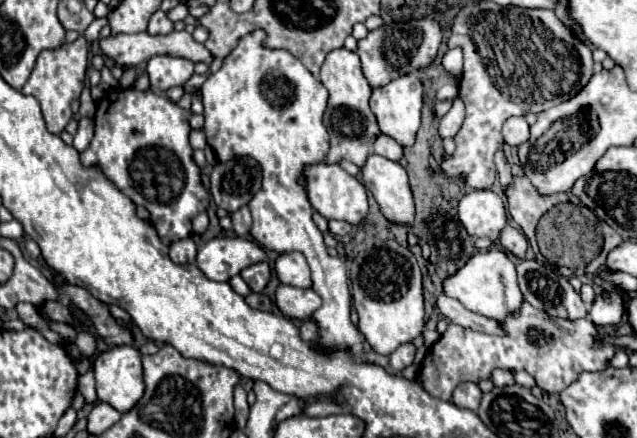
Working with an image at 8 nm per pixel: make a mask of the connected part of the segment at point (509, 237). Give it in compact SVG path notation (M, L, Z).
M508 225L508 227L504 229L504 235L500 237L500 247L502 247L504 251L512 253L512 255L518 257L518 259L524 259L526 249L528 249L528 241L526 241L526 237L524 237L518 229L514 229L514 227Z

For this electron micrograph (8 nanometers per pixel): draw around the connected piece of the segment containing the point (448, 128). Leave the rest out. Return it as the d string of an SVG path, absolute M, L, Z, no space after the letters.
M454 99L452 103L452 109L440 119L440 125L438 125L438 133L442 139L450 139L458 133L460 125L464 121L464 103L460 99Z

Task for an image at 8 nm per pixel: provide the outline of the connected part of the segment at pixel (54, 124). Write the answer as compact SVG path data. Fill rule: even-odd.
M82 35L72 43L62 43L56 49L40 51L36 65L34 65L28 81L22 87L22 93L38 99L46 127L48 127L50 133L60 135L64 131L64 127L68 125L68 121L72 117L70 103L72 103L72 99L80 97L80 93L84 89L86 69L88 69L88 43Z

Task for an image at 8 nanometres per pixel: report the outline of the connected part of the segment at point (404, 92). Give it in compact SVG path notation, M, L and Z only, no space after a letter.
M412 71L382 87L374 87L370 97L370 109L376 115L382 133L390 135L404 147L412 145L416 131L420 129L420 111L422 111L422 81L418 79L418 73Z

